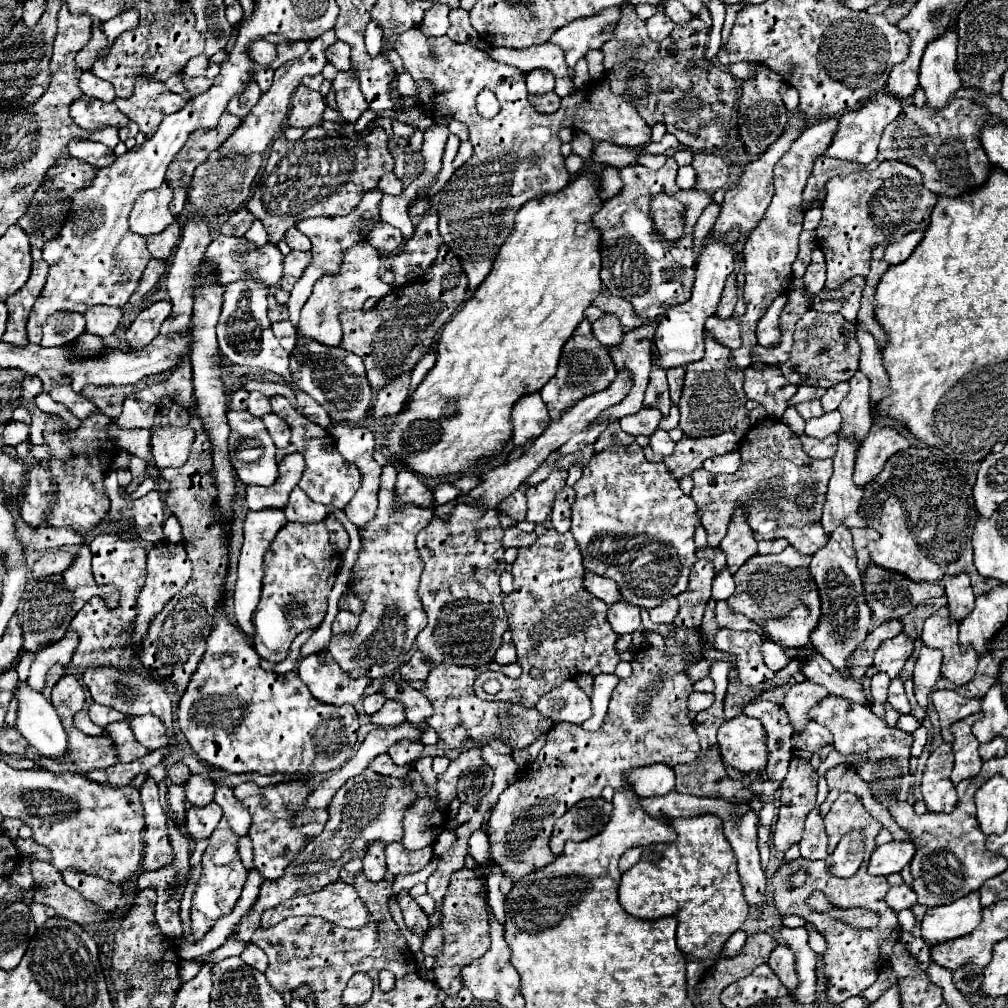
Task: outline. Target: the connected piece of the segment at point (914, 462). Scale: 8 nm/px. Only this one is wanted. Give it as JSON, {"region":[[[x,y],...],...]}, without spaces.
{"region":[[[908,447],[886,461],[884,471],[864,487],[860,515],[882,537],[868,543],[872,563],[896,571],[916,583],[938,583],[944,575],[968,573],[974,595],[984,595],[1002,585],[984,579],[972,563],[972,529],[976,507],[966,475],[952,461],[944,461],[938,449]]]}

